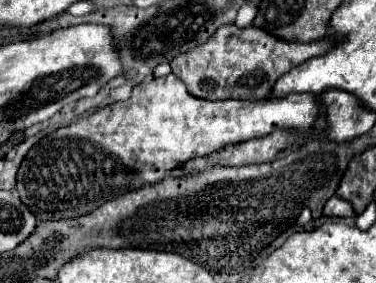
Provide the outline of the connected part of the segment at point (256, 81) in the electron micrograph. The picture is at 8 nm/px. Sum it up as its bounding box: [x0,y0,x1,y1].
[171,25,335,99]

